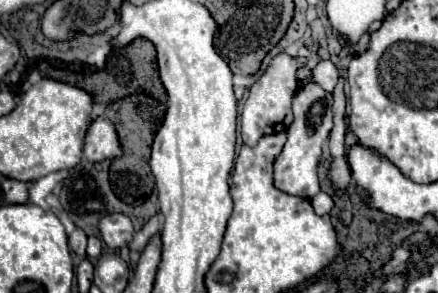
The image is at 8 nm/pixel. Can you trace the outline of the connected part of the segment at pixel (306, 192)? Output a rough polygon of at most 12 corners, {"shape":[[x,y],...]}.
{"shape":[[314,82],[292,100],[294,122],[274,184],[314,198],[334,126],[334,96]]}

